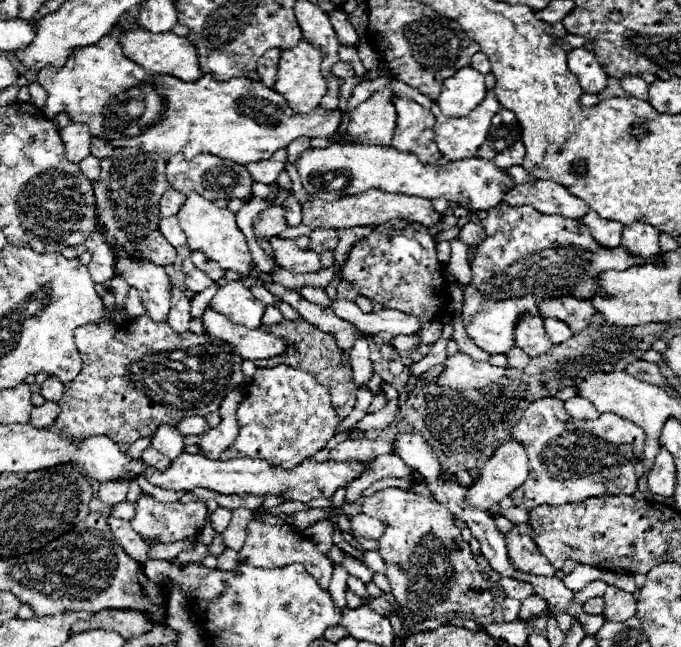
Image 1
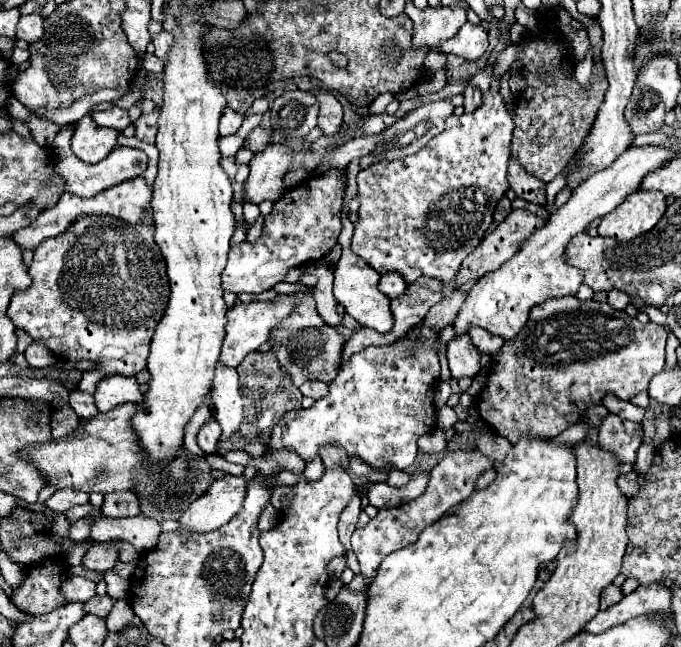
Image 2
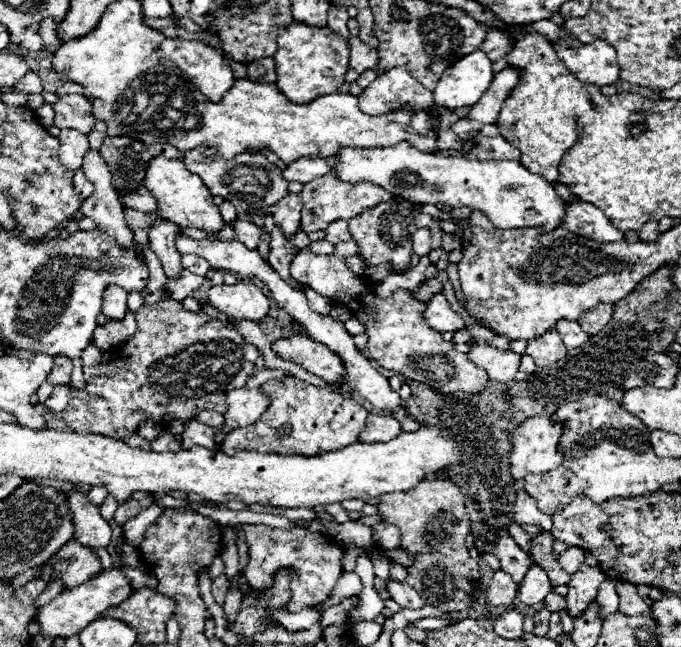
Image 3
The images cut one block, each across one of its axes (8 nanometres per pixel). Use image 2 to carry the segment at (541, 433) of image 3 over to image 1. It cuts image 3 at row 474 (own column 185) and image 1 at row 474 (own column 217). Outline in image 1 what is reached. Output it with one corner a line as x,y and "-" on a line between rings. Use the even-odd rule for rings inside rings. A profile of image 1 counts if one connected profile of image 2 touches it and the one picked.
508,440
494,452
478,480
468,488
466,502
474,508
488,510
492,504
498,504
502,498
512,494
528,474
530,464
524,446
516,440

